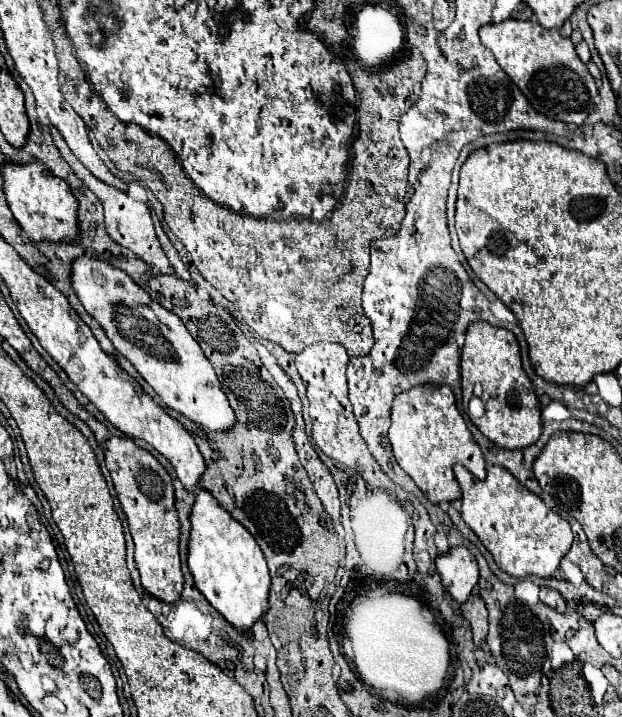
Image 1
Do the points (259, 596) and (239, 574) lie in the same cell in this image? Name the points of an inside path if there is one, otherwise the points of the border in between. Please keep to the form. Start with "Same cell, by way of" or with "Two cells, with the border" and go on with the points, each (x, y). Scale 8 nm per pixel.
Same cell, by way of (249, 584)

